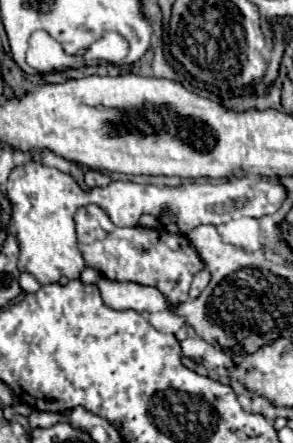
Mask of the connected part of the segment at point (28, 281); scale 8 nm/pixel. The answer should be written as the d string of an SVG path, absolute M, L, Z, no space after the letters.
M22 273L20 277L20 287L26 291L26 293L36 293L40 289L40 283L34 275L28 275L28 273Z

